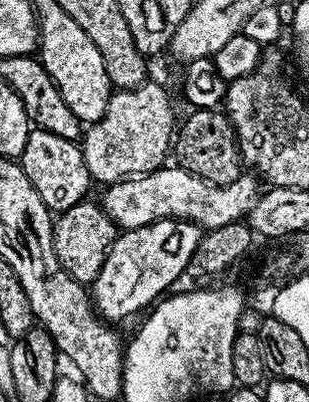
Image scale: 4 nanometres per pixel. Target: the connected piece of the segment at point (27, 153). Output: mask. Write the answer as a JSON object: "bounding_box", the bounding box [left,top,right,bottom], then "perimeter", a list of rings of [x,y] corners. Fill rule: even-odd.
{"bounding_box":[18,129,94,213],"perimeter":[[[32,129],[28,132],[26,149],[18,156],[18,162],[24,168],[26,177],[38,189],[38,197],[48,206],[49,211],[59,213],[74,205],[85,202],[88,186],[94,180],[86,169],[84,152],[79,142],[58,137],[58,133]]]}

